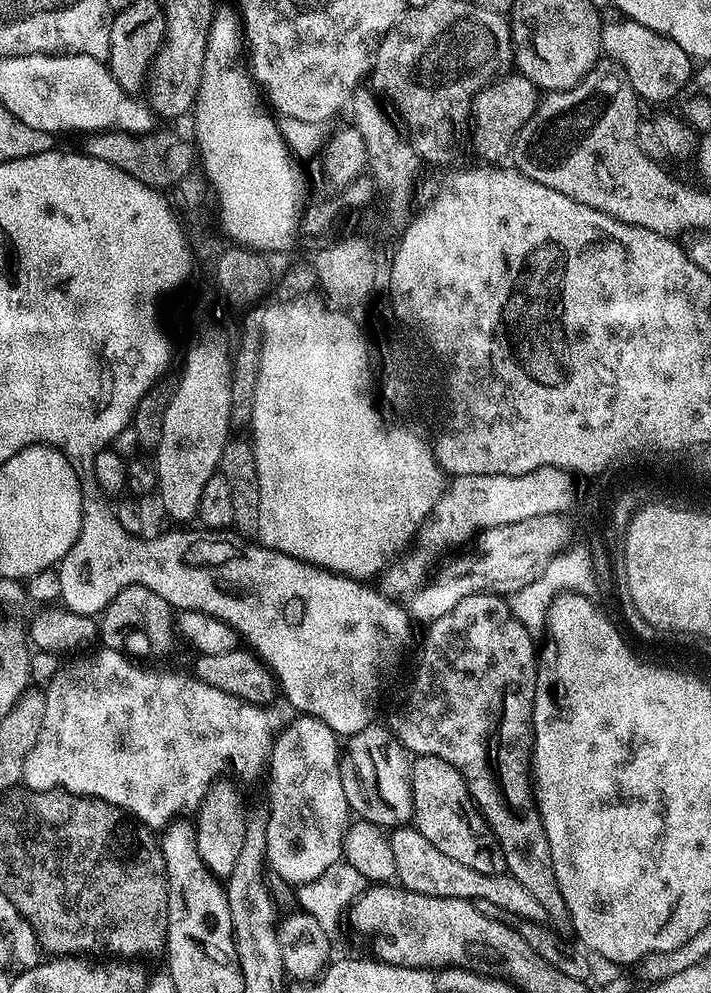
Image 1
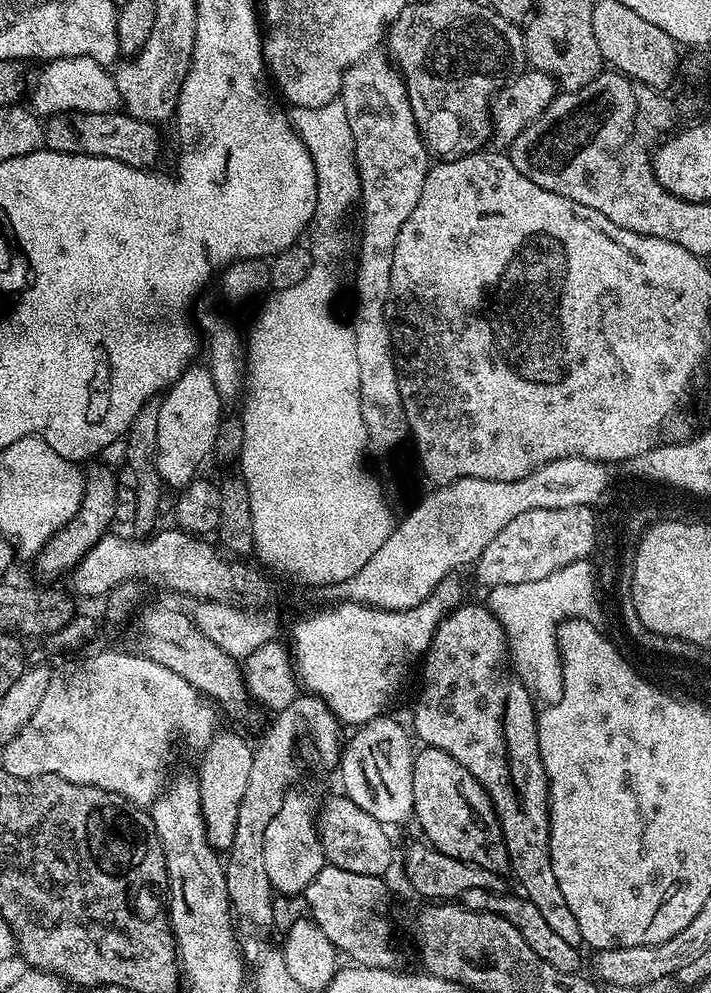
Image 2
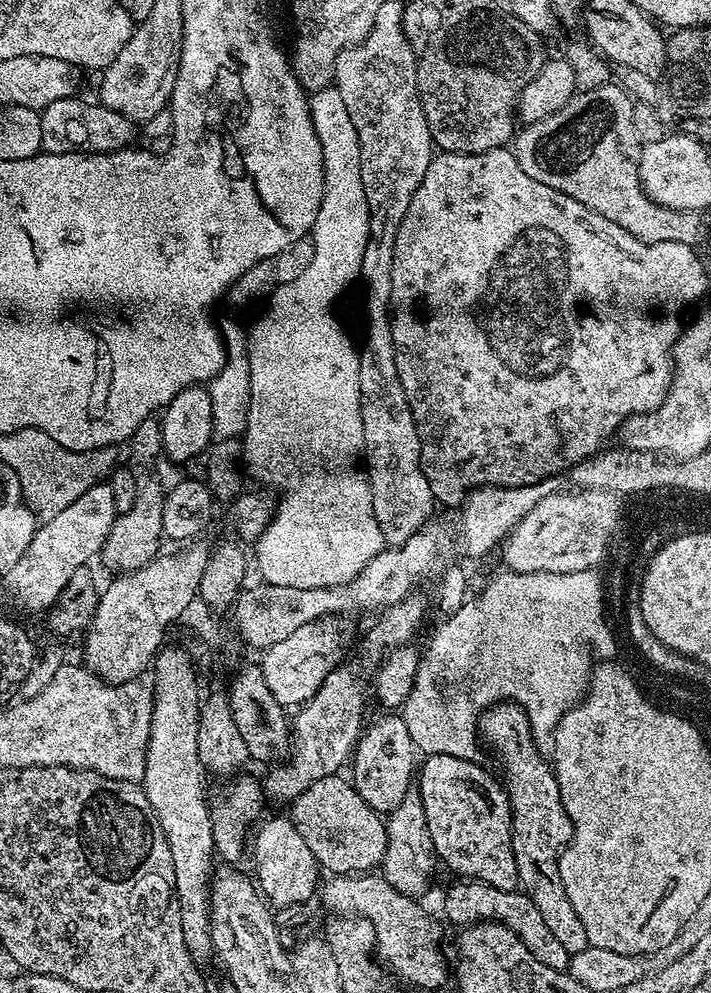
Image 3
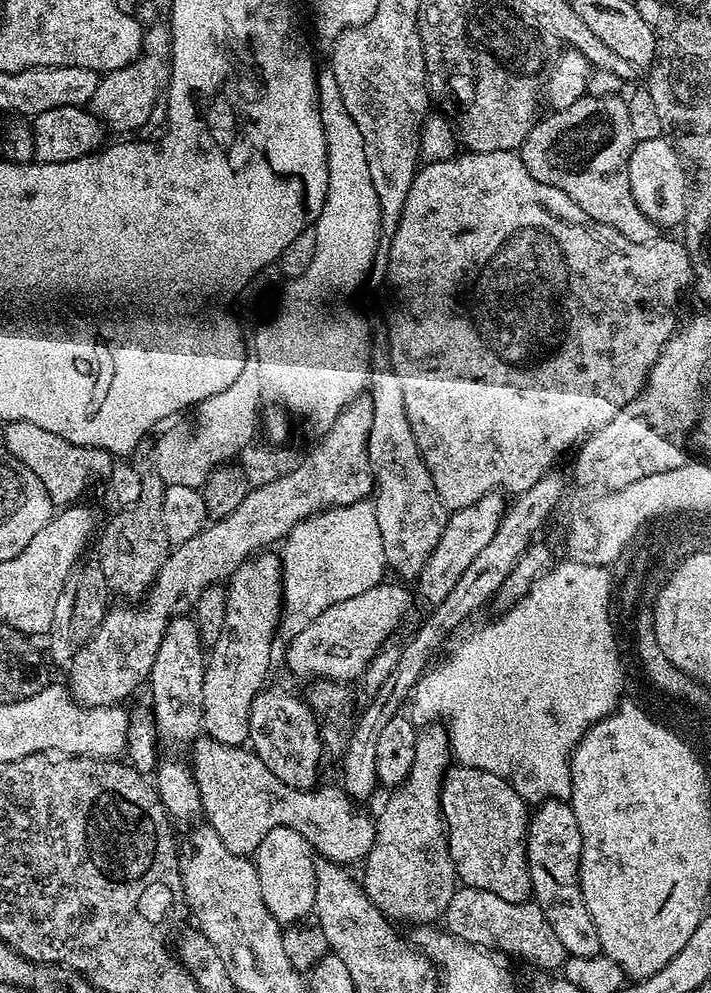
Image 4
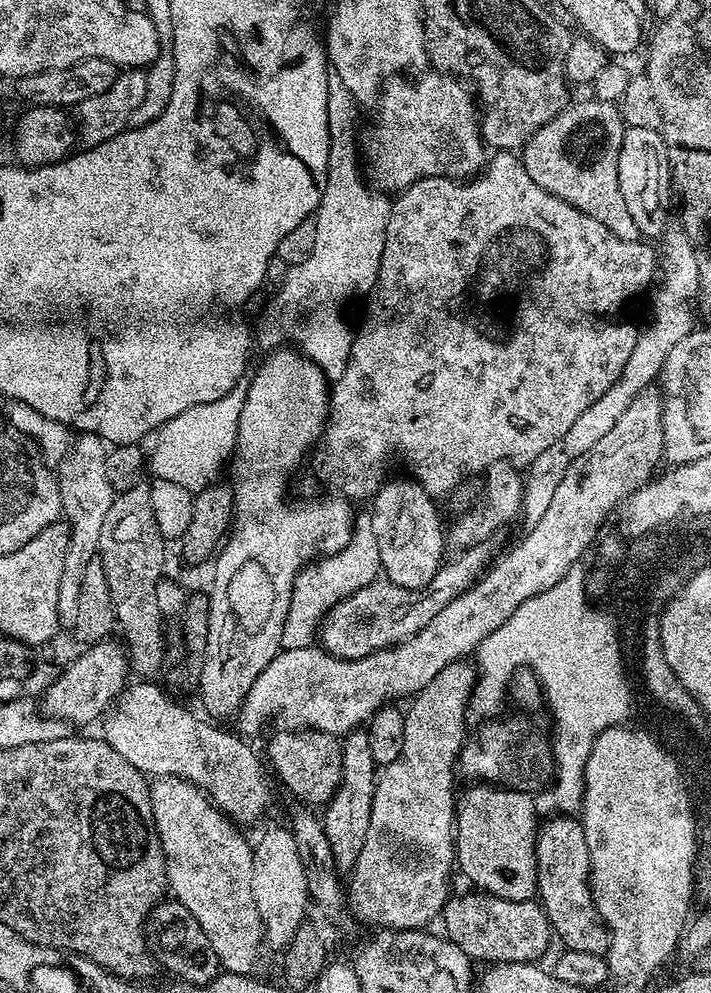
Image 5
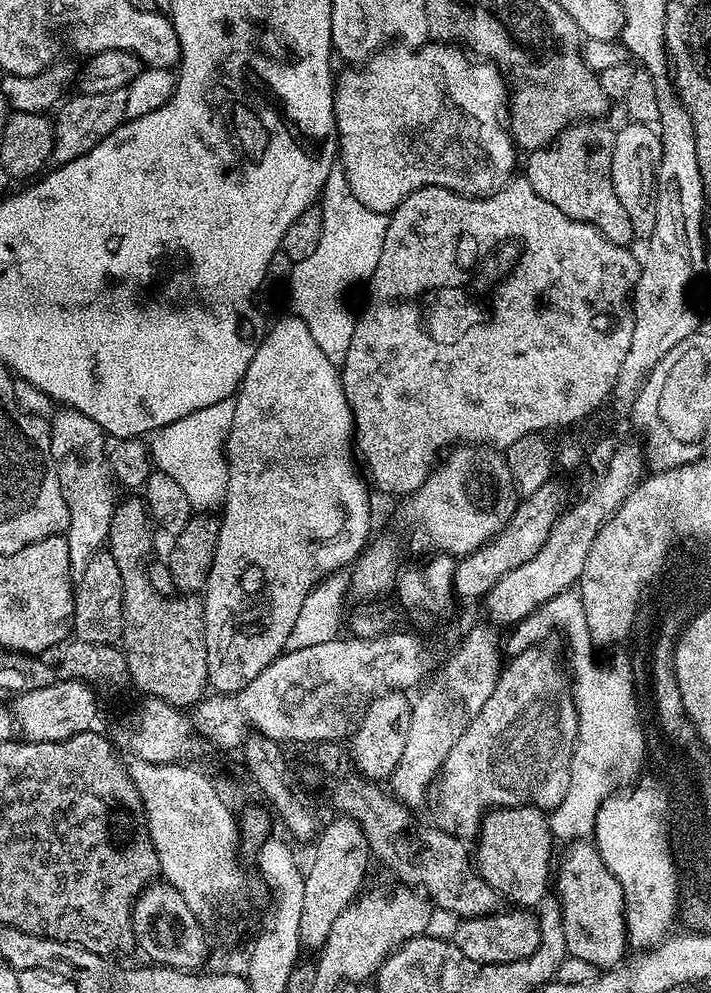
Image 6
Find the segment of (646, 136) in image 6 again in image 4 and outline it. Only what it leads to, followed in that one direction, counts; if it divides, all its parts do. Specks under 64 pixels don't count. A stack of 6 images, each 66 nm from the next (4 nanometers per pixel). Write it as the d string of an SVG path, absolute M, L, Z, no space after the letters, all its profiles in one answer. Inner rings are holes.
M644 138L632 147L628 173L630 174L630 194L638 202L638 210L650 218L661 229L671 224L679 225L690 203L690 176L684 173L685 161L674 147L673 141ZM672 142L672 144L671 144ZM673 148L673 149L672 149ZM689 188L689 196L688 196Z

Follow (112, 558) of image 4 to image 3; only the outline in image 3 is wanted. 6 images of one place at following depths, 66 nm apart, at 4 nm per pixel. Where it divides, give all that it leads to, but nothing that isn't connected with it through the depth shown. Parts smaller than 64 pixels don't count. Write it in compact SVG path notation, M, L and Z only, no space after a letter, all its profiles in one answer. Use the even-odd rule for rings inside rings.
M148 417L139 424L127 441L128 460L126 467L134 476L136 488L135 504L126 511L117 515L114 526L110 526L110 534L104 543L102 561L112 574L123 574L127 571L144 568L150 561L155 560L161 551L160 544L164 542L162 530L162 506L166 491L160 482L157 466L163 453L161 442L161 428L159 421Z

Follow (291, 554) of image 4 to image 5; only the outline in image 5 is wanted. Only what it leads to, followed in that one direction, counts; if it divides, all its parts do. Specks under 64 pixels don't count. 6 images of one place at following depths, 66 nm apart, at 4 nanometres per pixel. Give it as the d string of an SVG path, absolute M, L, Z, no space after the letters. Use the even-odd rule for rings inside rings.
M357 519L352 541L341 552L317 559L297 576L286 626L282 630L281 649L309 647L317 639L321 621L327 613L341 604L347 596L353 596L359 588L373 583L381 572L378 538L372 529L371 519Z

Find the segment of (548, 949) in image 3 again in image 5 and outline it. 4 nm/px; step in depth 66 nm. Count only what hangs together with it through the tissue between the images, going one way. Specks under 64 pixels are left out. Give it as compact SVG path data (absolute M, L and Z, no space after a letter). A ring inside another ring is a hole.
M472 890L469 896L453 895L445 902L443 920L443 931L447 939L453 940L467 954L469 960L485 960L483 963L488 966L530 964L539 961L539 956L547 950L548 943L553 943L554 940L548 916L535 899L510 902L506 898Z

